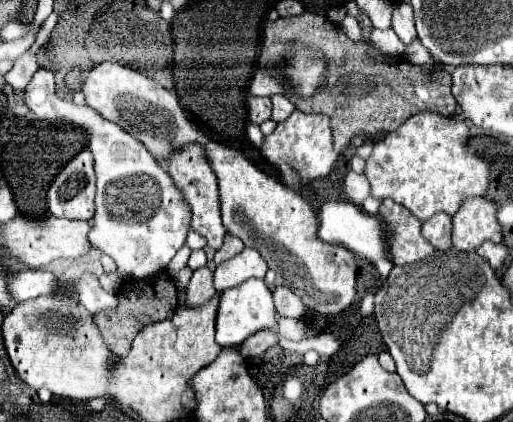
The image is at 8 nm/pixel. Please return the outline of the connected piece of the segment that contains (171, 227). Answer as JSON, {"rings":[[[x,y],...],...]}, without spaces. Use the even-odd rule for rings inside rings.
{"rings":[[[38,69],[24,91],[24,101],[36,119],[62,117],[64,123],[74,123],[90,133],[90,149],[96,174],[96,213],[88,241],[92,247],[110,255],[122,277],[144,279],[166,269],[176,251],[186,243],[190,231],[190,207],[176,187],[172,175],[158,165],[146,147],[116,123],[100,119],[90,107],[74,107],[56,95],[54,75],[48,69]]]}

